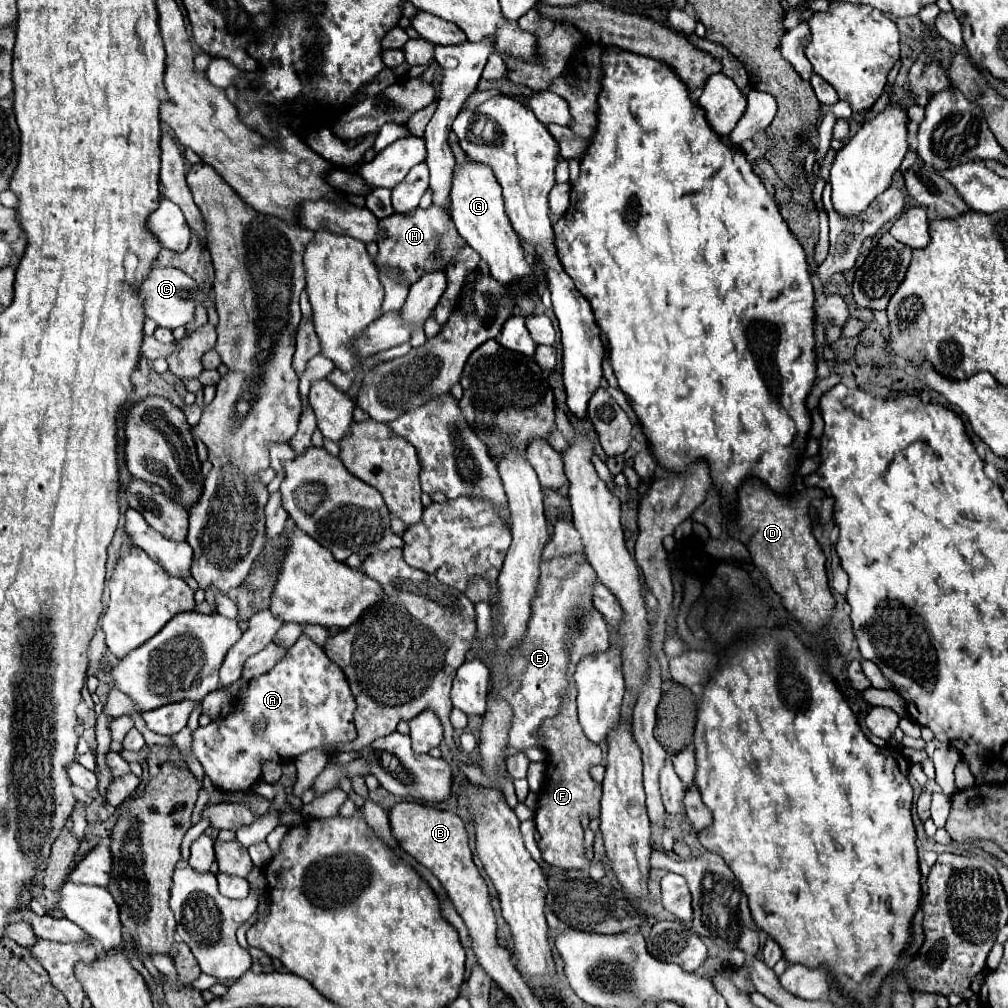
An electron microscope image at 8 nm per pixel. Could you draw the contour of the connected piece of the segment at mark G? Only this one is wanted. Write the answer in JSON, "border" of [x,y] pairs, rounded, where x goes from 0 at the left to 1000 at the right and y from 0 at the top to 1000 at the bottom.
{"border":[[[463,158],[459,164],[453,164],[449,170],[449,186],[445,199],[447,217],[455,233],[469,245],[475,255],[483,261],[487,275],[497,283],[515,281],[527,273],[527,261],[521,259],[521,249],[517,245],[515,233],[507,227],[505,215],[501,213],[497,184],[489,176],[489,170],[483,164]]]}

